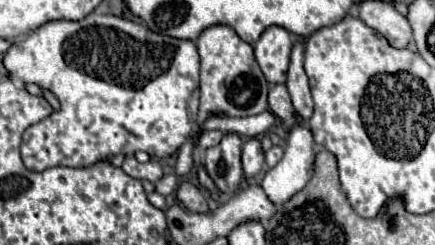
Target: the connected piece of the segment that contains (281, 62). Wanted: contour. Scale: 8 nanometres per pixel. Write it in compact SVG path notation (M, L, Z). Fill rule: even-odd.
M277 25L267 27L259 37L259 41L253 45L255 59L269 83L277 85L287 81L291 47L293 47L291 33Z

